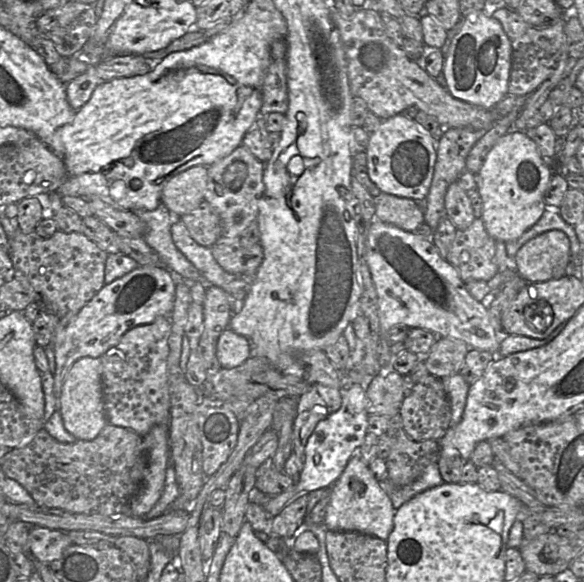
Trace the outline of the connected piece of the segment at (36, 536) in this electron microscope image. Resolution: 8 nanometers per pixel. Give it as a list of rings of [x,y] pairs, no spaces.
[[[31,526],[28,536],[29,556],[48,565],[62,554],[72,541],[66,532]]]

